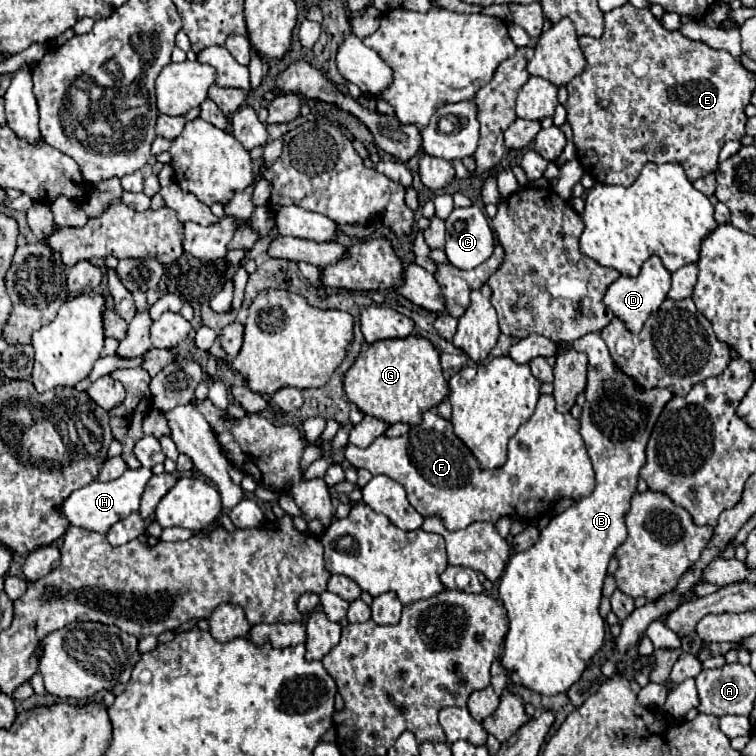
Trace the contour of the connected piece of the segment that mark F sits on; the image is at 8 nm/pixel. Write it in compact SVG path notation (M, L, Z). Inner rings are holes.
M541 396L535 414L509 440L509 460L499 468L499 472L481 470L473 454L469 454L467 446L455 436L451 422L443 420L433 410L425 412L421 424L413 428L413 434L405 434L399 438L379 436L367 448L357 448L355 444L347 444L345 458L355 468L367 468L371 474L385 474L397 480L405 488L407 500L413 504L413 508L423 518L435 514L441 516L447 530L463 530L477 520L497 522L503 516L515 516L529 522L533 518L541 518L557 498L583 498L589 496L595 488L595 472L591 468L591 460L587 456L583 438L579 434L579 420L571 418L569 414L557 412L553 396Z

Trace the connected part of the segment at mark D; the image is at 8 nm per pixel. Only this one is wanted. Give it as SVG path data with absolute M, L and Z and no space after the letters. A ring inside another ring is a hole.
M653 254L653 256L649 256L649 258L645 260L645 264L643 264L639 276L635 276L635 278L631 278L631 276L621 276L621 278L617 278L617 280L607 288L607 294L605 294L603 302L615 312L617 318L621 318L621 320L627 324L627 328L629 328L633 334L637 334L637 332L643 328L645 320L647 320L653 312L657 312L657 308L661 306L661 302L667 298L669 286L671 286L671 272L663 266L661 258L659 258L657 254Z

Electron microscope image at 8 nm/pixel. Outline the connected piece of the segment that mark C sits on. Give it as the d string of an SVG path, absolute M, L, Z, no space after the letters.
M477 206L455 208L445 220L445 226L445 252L453 266L473 270L493 254L495 238L487 216Z

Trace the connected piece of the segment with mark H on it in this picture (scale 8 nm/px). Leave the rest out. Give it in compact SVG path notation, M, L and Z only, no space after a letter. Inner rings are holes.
M139 468L139 470L125 470L125 474L117 480L111 482L93 482L87 484L79 490L75 490L59 508L63 512L63 516L69 520L69 524L73 526L81 526L87 530L97 530L107 534L107 530L117 522L123 520L125 516L129 516L131 512L137 512L141 506L141 496L145 492L145 484L149 482L149 478L153 476L151 470L147 468Z

